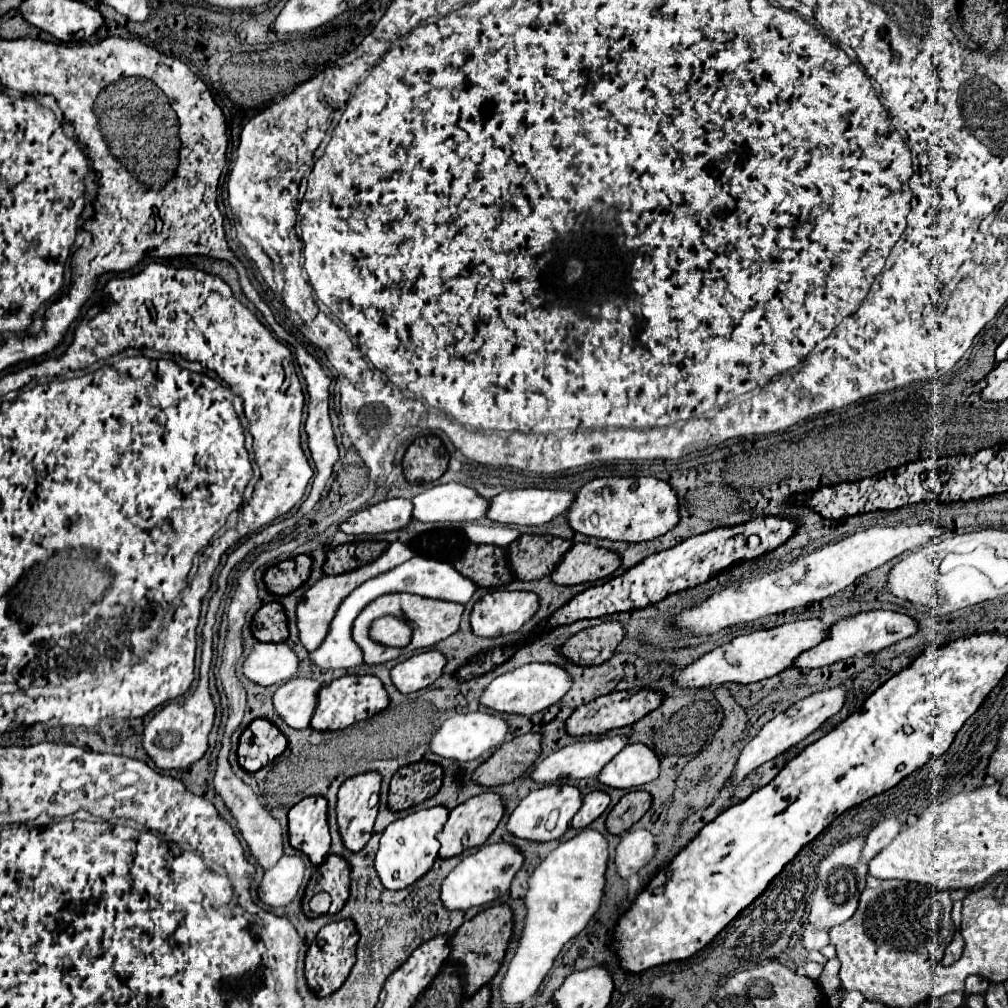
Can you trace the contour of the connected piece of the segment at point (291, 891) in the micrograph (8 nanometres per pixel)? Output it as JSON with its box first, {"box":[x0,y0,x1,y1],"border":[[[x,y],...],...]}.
{"box":[258,855,304,907],"border":[[[284,855],[276,867],[264,873],[264,879],[258,889],[258,897],[264,905],[270,907],[286,907],[300,891],[304,879],[304,861],[296,857]]]}

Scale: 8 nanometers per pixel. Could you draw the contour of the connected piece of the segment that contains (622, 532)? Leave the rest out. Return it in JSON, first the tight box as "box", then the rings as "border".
{"box":[568,477,680,543],"border":[[[598,477],[578,491],[576,507],[568,511],[568,523],[588,537],[630,543],[656,539],[680,523],[678,493],[656,477]]]}

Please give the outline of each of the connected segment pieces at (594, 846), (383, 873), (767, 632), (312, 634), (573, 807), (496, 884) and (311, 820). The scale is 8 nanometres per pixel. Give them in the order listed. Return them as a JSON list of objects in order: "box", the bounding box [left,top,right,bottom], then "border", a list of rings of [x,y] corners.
[{"box":[502,827,608,1007],"border":[[[586,827],[580,835],[558,845],[530,875],[530,887],[524,897],[528,907],[526,925],[516,955],[502,981],[502,1001],[508,1007],[520,1005],[538,991],[562,947],[584,931],[596,915],[606,887],[606,867],[608,841],[596,829]]]},{"box":[376,805,450,889],"border":[[[436,805],[430,809],[420,809],[416,813],[410,813],[402,819],[396,819],[390,823],[380,839],[380,849],[376,853],[376,871],[380,875],[380,881],[388,889],[406,889],[408,885],[416,883],[420,877],[424,877],[440,851],[440,841],[436,835],[444,829],[448,821],[450,809],[444,805]]]},{"box":[674,617,832,687],"border":[[[820,617],[806,619],[806,621],[792,621],[778,625],[774,629],[762,629],[748,635],[740,635],[730,643],[716,647],[714,651],[706,653],[692,665],[680,669],[674,679],[680,687],[708,687],[708,685],[722,685],[728,681],[736,683],[754,683],[768,677],[774,677],[794,665],[794,661],[808,649],[816,647],[830,635],[832,623],[824,623]]]},{"box":[296,543,416,651],"border":[[[392,543],[388,547],[388,551],[384,551],[384,555],[380,555],[380,559],[364,565],[364,567],[358,567],[356,571],[350,571],[350,573],[342,573],[342,575],[326,575],[324,579],[320,579],[314,587],[310,587],[304,595],[304,601],[298,603],[298,609],[296,609],[296,615],[298,615],[298,629],[300,629],[300,639],[302,639],[302,645],[308,649],[308,651],[314,651],[318,649],[326,635],[328,635],[328,629],[330,629],[330,623],[340,607],[340,603],[356,589],[360,587],[364,581],[372,579],[372,577],[378,577],[398,565],[402,565],[404,561],[412,559],[416,553],[406,545],[406,543]]]},{"box":[508,785,582,841],"border":[[[544,785],[532,793],[528,793],[520,805],[512,811],[508,819],[508,831],[522,839],[532,841],[552,841],[564,835],[564,831],[570,827],[572,817],[582,807],[582,793],[578,787],[572,785]]]},{"box":[442,843,526,909],"border":[[[494,843],[494,845],[484,845],[480,851],[464,857],[456,869],[444,879],[442,883],[442,903],[448,909],[470,909],[476,905],[490,903],[504,895],[514,879],[514,875],[522,869],[526,857],[524,853],[512,845],[512,843]]]},{"box":[288,795,330,865],"border":[[[312,795],[296,803],[288,813],[290,845],[304,851],[314,865],[320,865],[330,853],[328,801],[322,795]]]}]

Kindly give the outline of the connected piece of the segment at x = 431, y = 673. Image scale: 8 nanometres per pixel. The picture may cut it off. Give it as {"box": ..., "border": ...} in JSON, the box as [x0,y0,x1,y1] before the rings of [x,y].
{"box":[390,651,446,693],"border":[[[424,651],[398,663],[390,675],[400,693],[414,693],[434,683],[446,667],[446,659],[440,651]]]}

